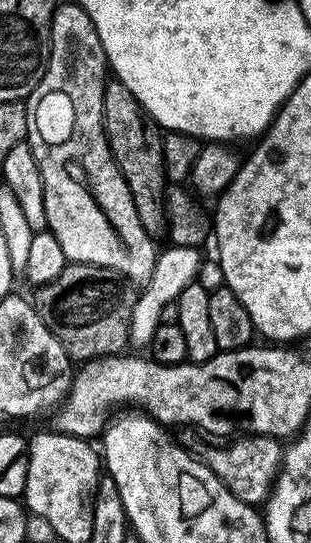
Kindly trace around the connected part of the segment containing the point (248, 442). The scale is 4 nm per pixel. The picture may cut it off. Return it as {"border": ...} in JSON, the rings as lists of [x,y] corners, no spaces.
{"border":[[[188,431],[182,437],[185,449],[199,457],[204,464],[222,479],[222,483],[231,493],[238,495],[242,503],[253,507],[260,507],[267,502],[272,493],[272,486],[276,483],[276,476],[280,474],[280,466],[284,459],[284,449],[281,442],[274,437],[253,437],[251,435],[237,435],[225,439],[205,433],[203,431]]]}

